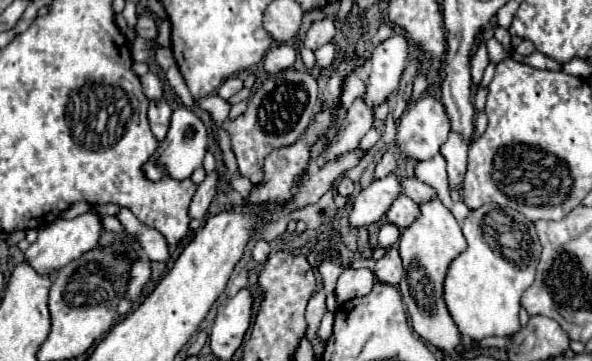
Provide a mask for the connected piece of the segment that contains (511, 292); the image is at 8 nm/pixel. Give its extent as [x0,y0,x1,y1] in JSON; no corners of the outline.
[443,205,541,339]

